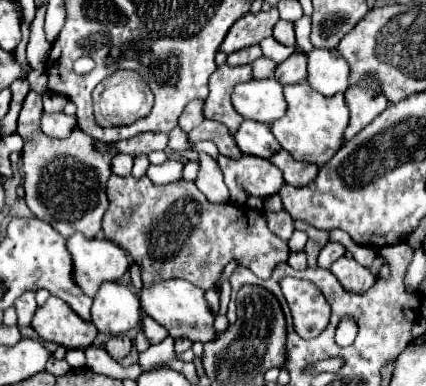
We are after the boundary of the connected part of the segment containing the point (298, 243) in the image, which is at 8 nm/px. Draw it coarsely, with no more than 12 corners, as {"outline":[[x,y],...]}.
{"outline":[[295,230],[288,241],[290,251],[304,251],[308,235]]}

